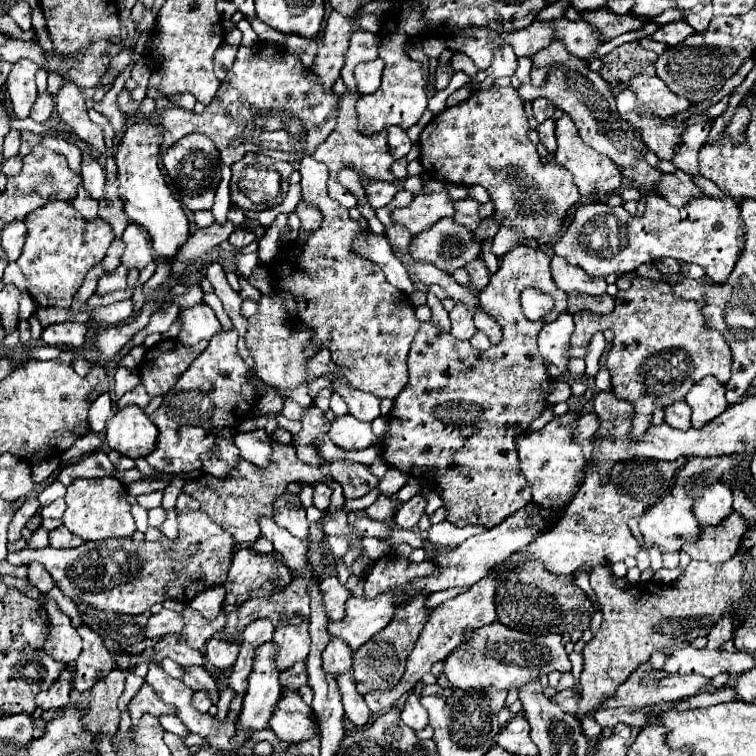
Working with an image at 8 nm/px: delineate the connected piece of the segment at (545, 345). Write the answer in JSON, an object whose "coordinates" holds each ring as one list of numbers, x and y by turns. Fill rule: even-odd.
{"coordinates":[[569,312,559,314,559,318,545,324,543,330,539,332,539,350,551,380,557,380,559,376,563,376,567,368,571,332,573,332,573,318]]}

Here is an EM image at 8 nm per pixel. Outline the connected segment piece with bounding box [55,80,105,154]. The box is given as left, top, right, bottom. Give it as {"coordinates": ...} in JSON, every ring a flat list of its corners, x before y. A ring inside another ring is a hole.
{"coordinates":[[65,80,65,86,57,94,55,102,57,102,57,112,59,112,61,120,65,124,69,124,71,132,75,132,77,138,81,138,83,142,95,146,95,150,99,154,103,154,105,152,103,130,89,120,81,88,77,88,73,82]]}

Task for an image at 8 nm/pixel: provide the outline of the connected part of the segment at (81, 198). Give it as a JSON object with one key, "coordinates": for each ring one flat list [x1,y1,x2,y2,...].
{"coordinates":[[83,184,79,186,79,194,77,194,77,198,73,200,73,206,75,206,75,210,79,210,87,220,91,220,91,218,97,216,97,202,95,202,95,198,91,198,91,194,87,194,87,190,83,188]]}

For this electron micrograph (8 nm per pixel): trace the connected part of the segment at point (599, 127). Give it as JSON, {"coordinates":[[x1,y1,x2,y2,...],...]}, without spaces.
{"coordinates":[[553,40,547,48,543,48,533,56,533,64,535,64,533,68,553,66,553,64,557,64,557,68,551,70,549,76,543,80,543,84,537,88,533,84,521,84,519,96,523,100,535,100,539,96,551,98,555,106,559,106,559,110,569,114,569,118,579,128,581,138,587,140,587,144,593,150,609,156,621,168,633,166,637,158,643,158,647,148,641,140,633,136,633,130,627,126,627,120,619,118,619,112,615,106,615,94,611,92,611,86,597,72,593,72,583,60,571,56,559,40]]}

